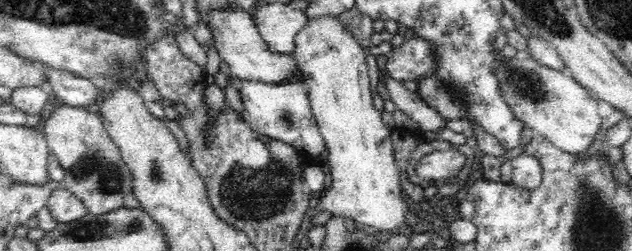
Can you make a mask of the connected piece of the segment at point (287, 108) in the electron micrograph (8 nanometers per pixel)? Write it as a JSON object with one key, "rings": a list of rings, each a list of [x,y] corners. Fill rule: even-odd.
{"rings":[[[300,76],[276,83],[238,79],[236,86],[246,109],[245,120],[255,132],[292,146],[299,155],[310,160],[327,149],[309,104],[308,86]]]}

